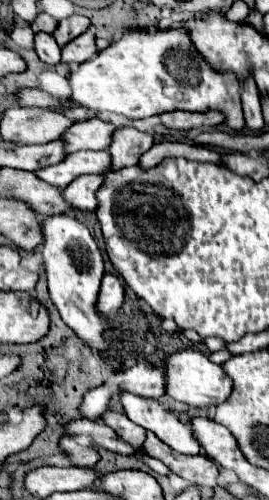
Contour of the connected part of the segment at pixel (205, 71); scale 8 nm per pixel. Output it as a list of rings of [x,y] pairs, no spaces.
[[[169,28],[165,32],[129,32],[121,40],[113,42],[109,48],[101,50],[95,58],[83,62],[77,72],[71,72],[69,78],[71,86],[71,100],[79,106],[85,106],[97,114],[105,112],[115,112],[123,114],[131,120],[137,118],[149,118],[161,112],[171,112],[171,110],[187,110],[187,112],[221,112],[225,114],[225,126],[231,128],[233,132],[241,132],[245,128],[243,122],[243,110],[241,110],[241,100],[239,100],[239,82],[235,74],[219,74],[213,72],[211,66],[203,62],[201,56],[193,50],[187,30],[181,28]]]

